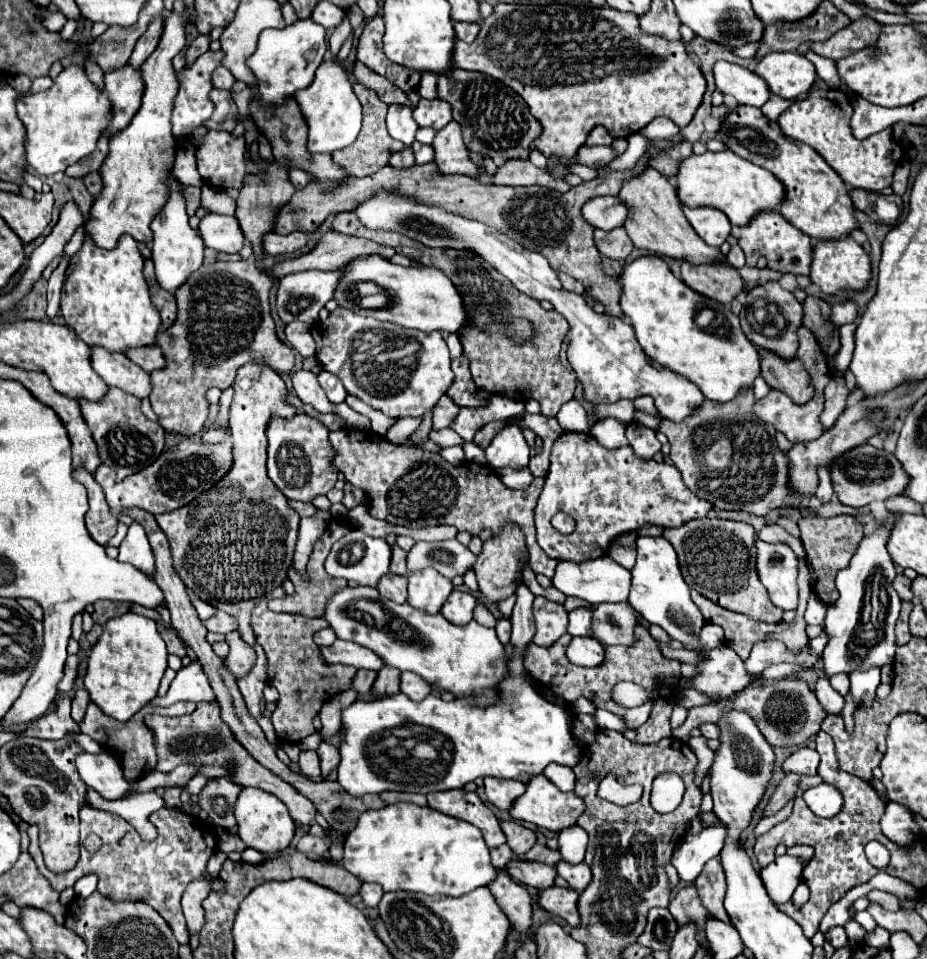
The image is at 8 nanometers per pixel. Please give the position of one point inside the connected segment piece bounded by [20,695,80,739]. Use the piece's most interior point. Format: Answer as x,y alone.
57,724

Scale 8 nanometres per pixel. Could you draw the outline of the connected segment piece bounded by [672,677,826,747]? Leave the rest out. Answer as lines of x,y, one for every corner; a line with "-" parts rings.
788,677
776,683
768,683
768,685
752,685
746,687
740,695
736,695
732,701
722,701
722,703
710,703
710,705
702,705
702,707
692,707
688,711
688,719
682,727
672,729
672,735
676,739
684,739
694,727
700,727
702,723
716,723
716,719
720,719
720,713
724,709
736,707
740,711
746,711
752,715
752,719
758,723
762,735
766,737
766,741
772,747
790,747
790,745
802,745
806,743
810,737
814,737
820,731
820,725
826,717
826,711
822,711
814,691
808,687
806,681
796,679
796,677

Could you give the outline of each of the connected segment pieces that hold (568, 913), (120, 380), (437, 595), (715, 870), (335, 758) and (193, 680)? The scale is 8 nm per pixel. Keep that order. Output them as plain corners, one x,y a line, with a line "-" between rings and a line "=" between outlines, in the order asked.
550,887
538,893
540,907
546,911
566,919
572,927
580,927
580,915
578,915
578,893
574,889
562,889
562,887
=
92,347
92,367
110,387
118,387
138,399
146,399
152,391
150,375
144,373
126,355
=
432,567
408,575
408,603
426,613
438,613
452,593
454,585
=
714,857
706,863
706,867
702,869
702,873
694,885
698,887
698,895
704,903
704,907
720,921
730,923
730,917
722,905
724,893
726,893
726,877
724,877
724,871
722,871
718,857
=
322,741
318,747
318,757
320,757
320,767
322,767
322,779
326,779
330,775
330,771
338,767
340,751
334,745
328,745
=
192,663
178,671
168,693
164,697
156,696
150,703
167,707
176,701
214,701
214,691
208,683
208,677
202,673
200,663

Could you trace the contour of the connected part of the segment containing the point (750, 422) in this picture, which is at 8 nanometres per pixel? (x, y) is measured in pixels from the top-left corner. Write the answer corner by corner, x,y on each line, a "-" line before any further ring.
746,389
730,403
702,401
702,405
682,423
664,419
660,431
666,433
672,445
670,459
680,469
686,487
718,509
746,511
754,515
768,515
780,507
808,511
812,499
790,495
790,459
786,459
786,453
776,445
776,429
754,415
754,401
752,389

